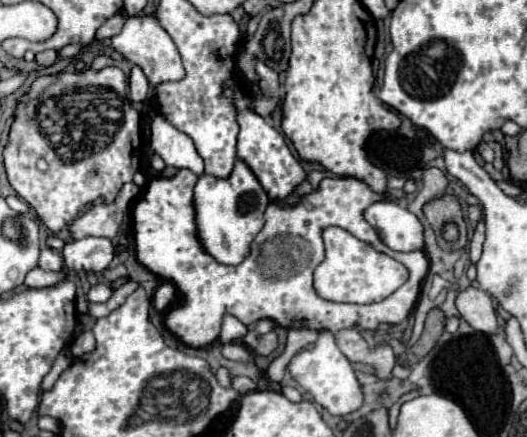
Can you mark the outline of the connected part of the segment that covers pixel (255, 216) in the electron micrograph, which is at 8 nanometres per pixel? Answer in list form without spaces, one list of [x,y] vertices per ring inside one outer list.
[[[237,159],[229,177],[213,177],[201,175],[195,185],[195,213],[199,225],[199,237],[205,249],[225,265],[237,265],[249,253],[249,245],[255,239],[255,233],[263,227],[265,207],[269,203],[269,195],[263,185],[251,173],[243,159]]]

